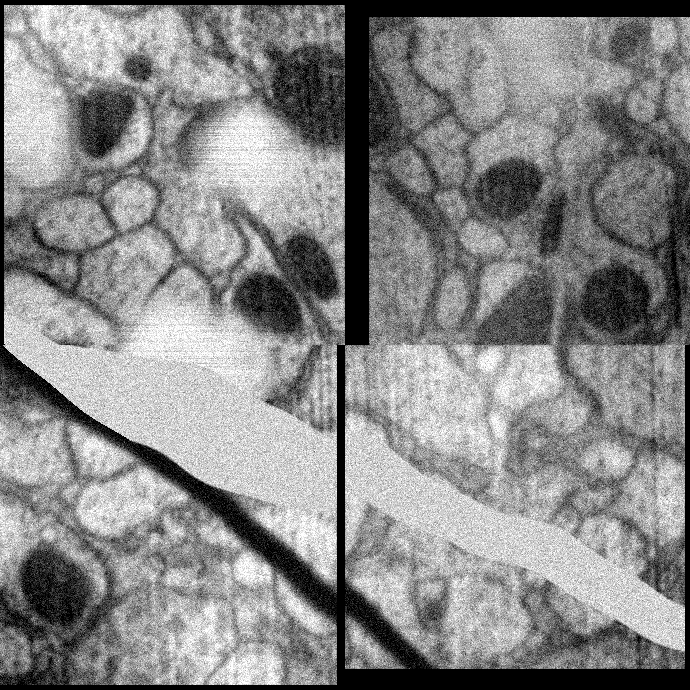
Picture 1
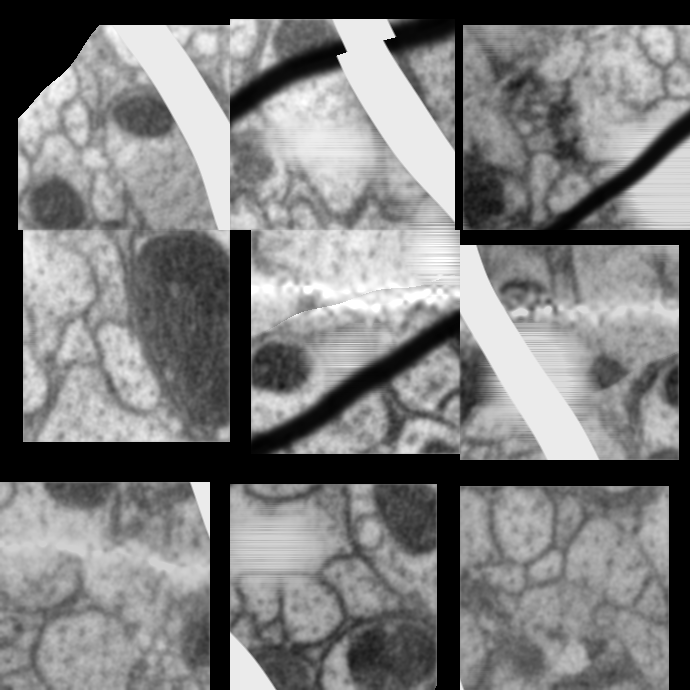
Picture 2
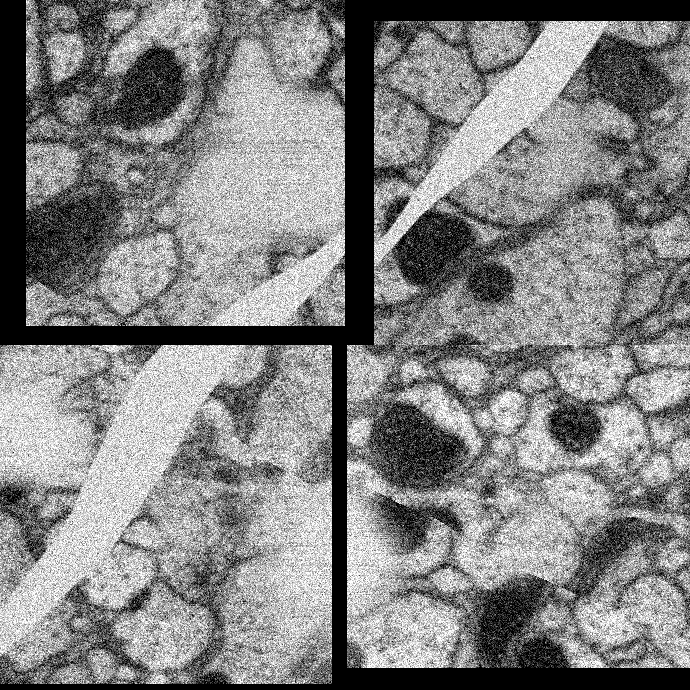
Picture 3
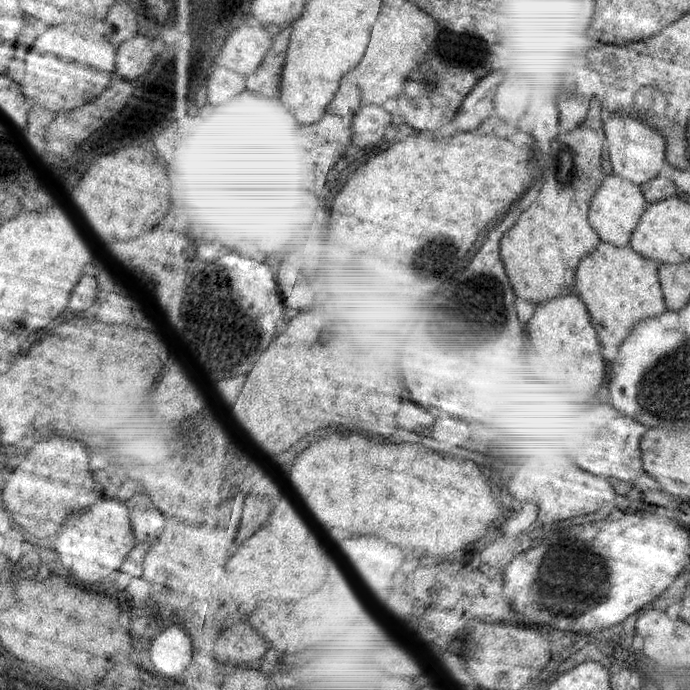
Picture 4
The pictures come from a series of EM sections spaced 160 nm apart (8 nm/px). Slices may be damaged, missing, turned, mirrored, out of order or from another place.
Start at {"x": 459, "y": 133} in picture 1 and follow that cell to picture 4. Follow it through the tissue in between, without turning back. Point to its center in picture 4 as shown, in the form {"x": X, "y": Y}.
{"x": 319, "y": 149}

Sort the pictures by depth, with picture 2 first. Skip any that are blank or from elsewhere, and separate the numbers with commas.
2, 3, 4, 1

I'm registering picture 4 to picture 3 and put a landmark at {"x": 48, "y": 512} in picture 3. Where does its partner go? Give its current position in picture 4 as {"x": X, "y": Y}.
{"x": 127, "y": 578}

